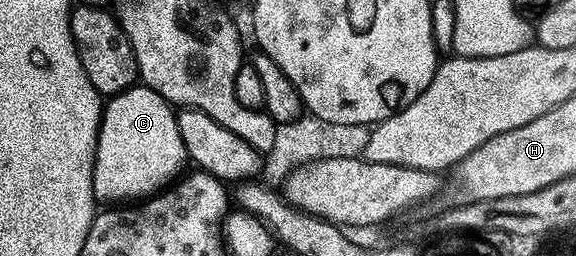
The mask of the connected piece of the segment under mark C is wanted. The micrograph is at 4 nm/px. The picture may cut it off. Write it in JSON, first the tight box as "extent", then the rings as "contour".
{"extent":[93,85,187,205],"contour":[[[146,85],[130,87],[106,100],[93,169],[96,200],[104,199],[107,205],[122,204],[122,199],[142,201],[164,190],[184,170],[187,150],[177,129],[176,114],[172,104]]]}

